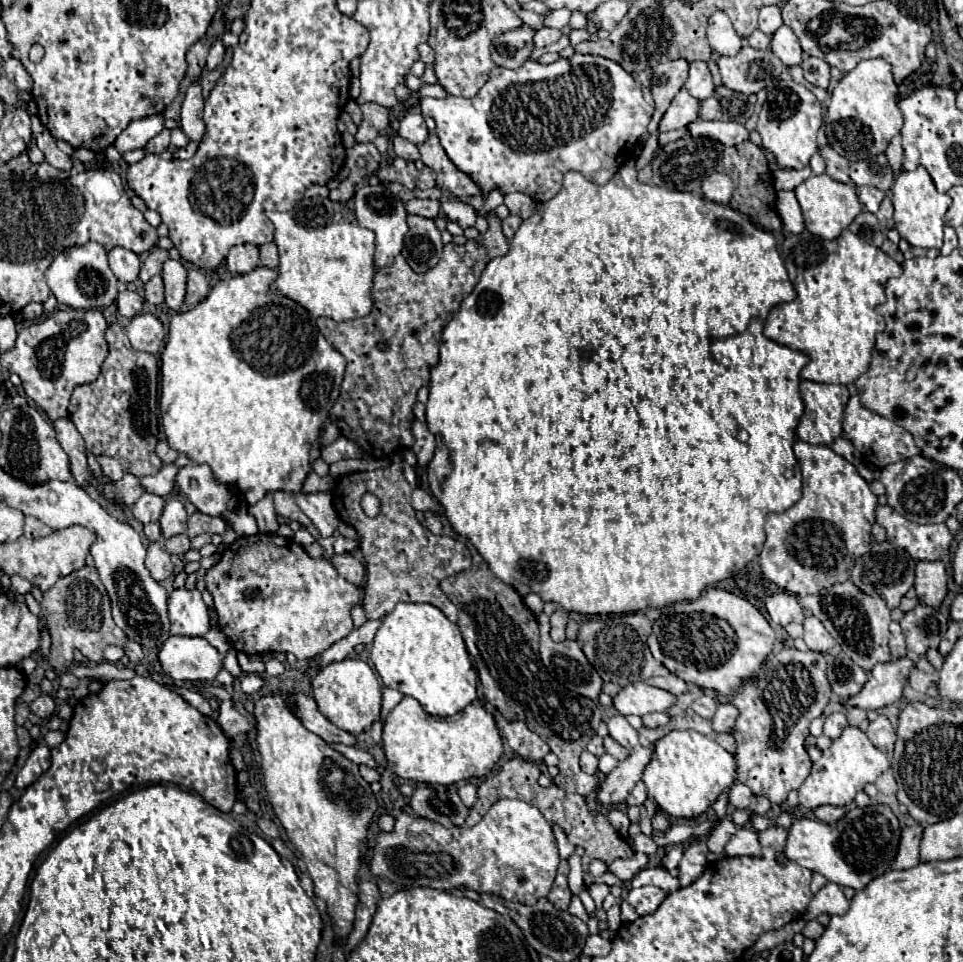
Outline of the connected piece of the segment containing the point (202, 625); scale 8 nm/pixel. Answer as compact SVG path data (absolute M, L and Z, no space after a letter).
M173 589L169 595L171 635L203 637L209 631L209 611L197 589Z

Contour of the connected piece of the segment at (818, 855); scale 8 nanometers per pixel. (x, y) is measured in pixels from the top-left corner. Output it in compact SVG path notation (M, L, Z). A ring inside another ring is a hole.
M869 805L863 809L855 807L833 827L805 817L793 821L787 829L783 853L789 861L821 873L827 881L837 883L839 887L853 887L855 891L861 891L869 881L889 871L889 863L893 861L899 845L899 835L899 821L887 805Z

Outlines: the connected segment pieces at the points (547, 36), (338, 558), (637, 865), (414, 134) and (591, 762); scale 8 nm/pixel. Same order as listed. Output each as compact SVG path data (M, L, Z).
M543 27L535 33L535 47L547 47L551 43L555 43L561 37L559 29L551 29L551 27Z
M351 553L333 555L333 557L331 557L331 563L333 563L333 567L337 569L337 573L339 573L345 581L349 581L349 583L353 583L353 585L357 585L357 587L363 583L365 567L363 567L363 563L361 563L357 557L353 557Z
M633 853L633 857L629 859L617 859L609 865L609 871L615 873L621 881L629 881L633 879L641 869L645 869L647 865L647 855L645 853Z
M409 111L409 113L401 119L399 135L405 137L405 139L409 139L411 143L415 143L415 145L419 147L419 145L429 137L429 131L427 131L427 125L425 125L423 115Z
M585 751L585 753L581 755L581 769L583 769L585 773L589 773L589 775L595 775L595 773L597 773L597 757L591 755L589 751Z

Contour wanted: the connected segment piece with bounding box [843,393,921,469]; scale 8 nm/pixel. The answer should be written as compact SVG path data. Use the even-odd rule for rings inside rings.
M857 393L851 395L851 399L849 399L849 403L845 405L845 411L843 411L843 437L853 443L853 447L863 455L865 463L869 463L869 465L873 465L877 469L883 469L889 463L905 461L905 459L921 453L921 449L915 445L911 433L907 433L897 423L881 417L879 413L867 409L859 401L859 395Z

